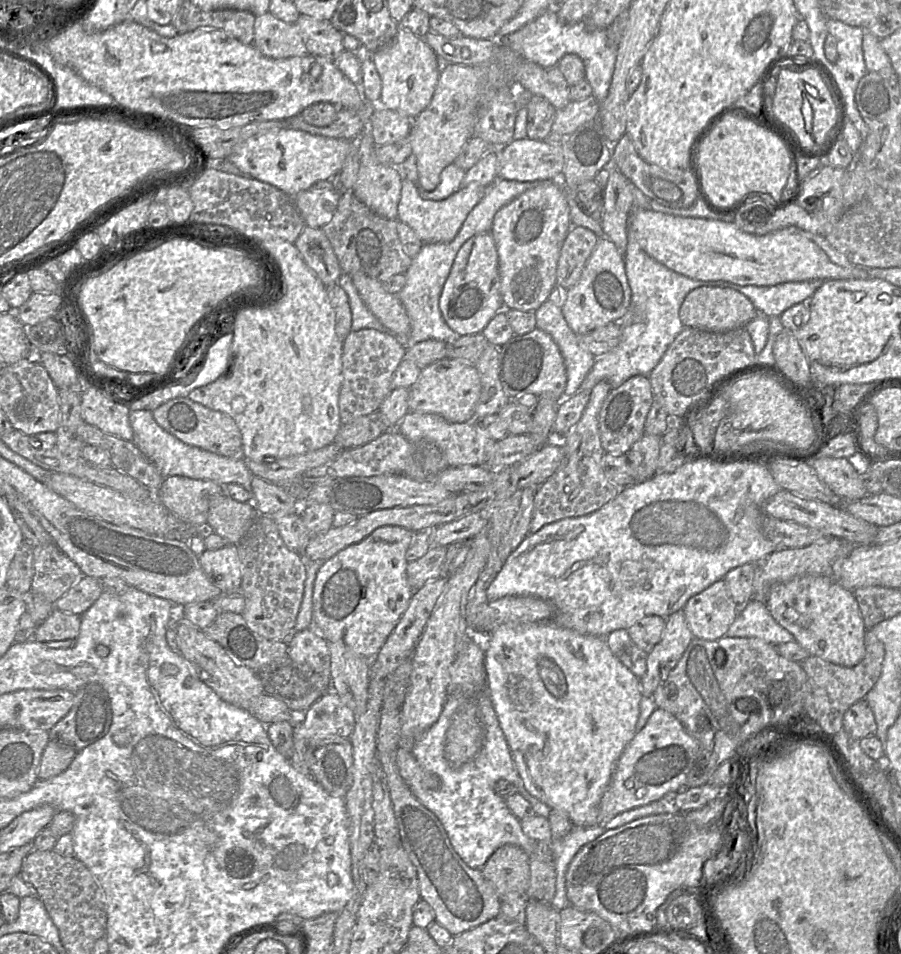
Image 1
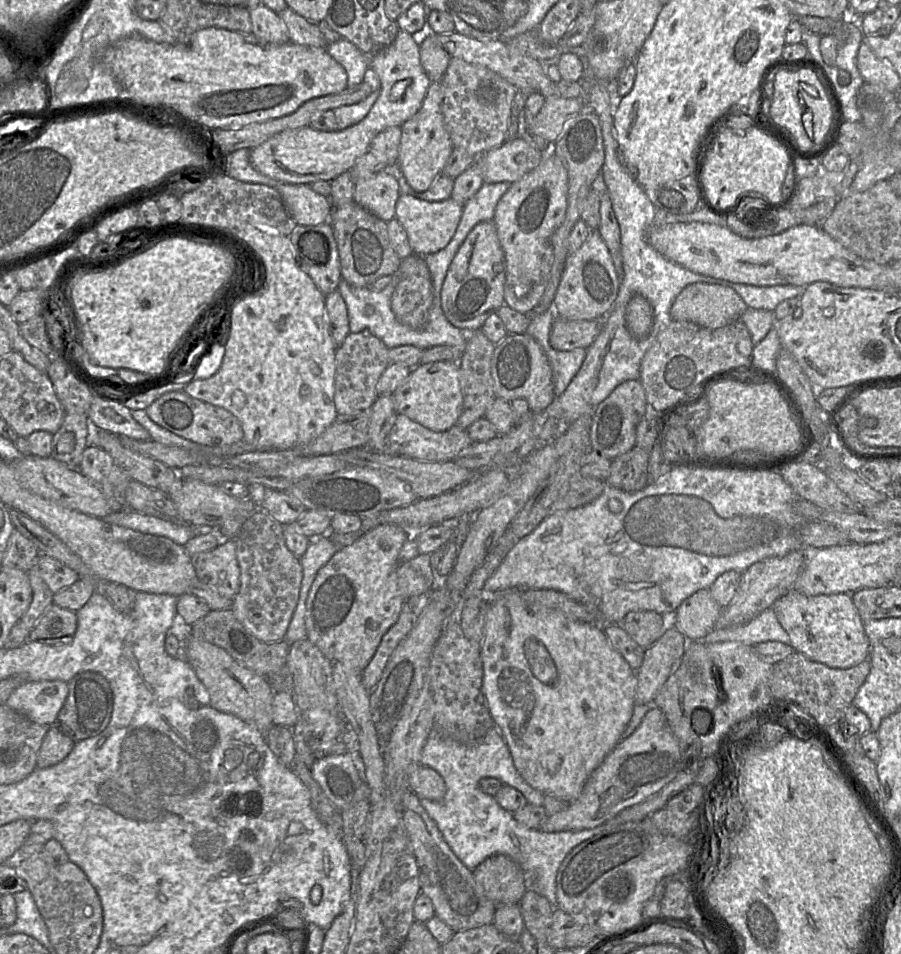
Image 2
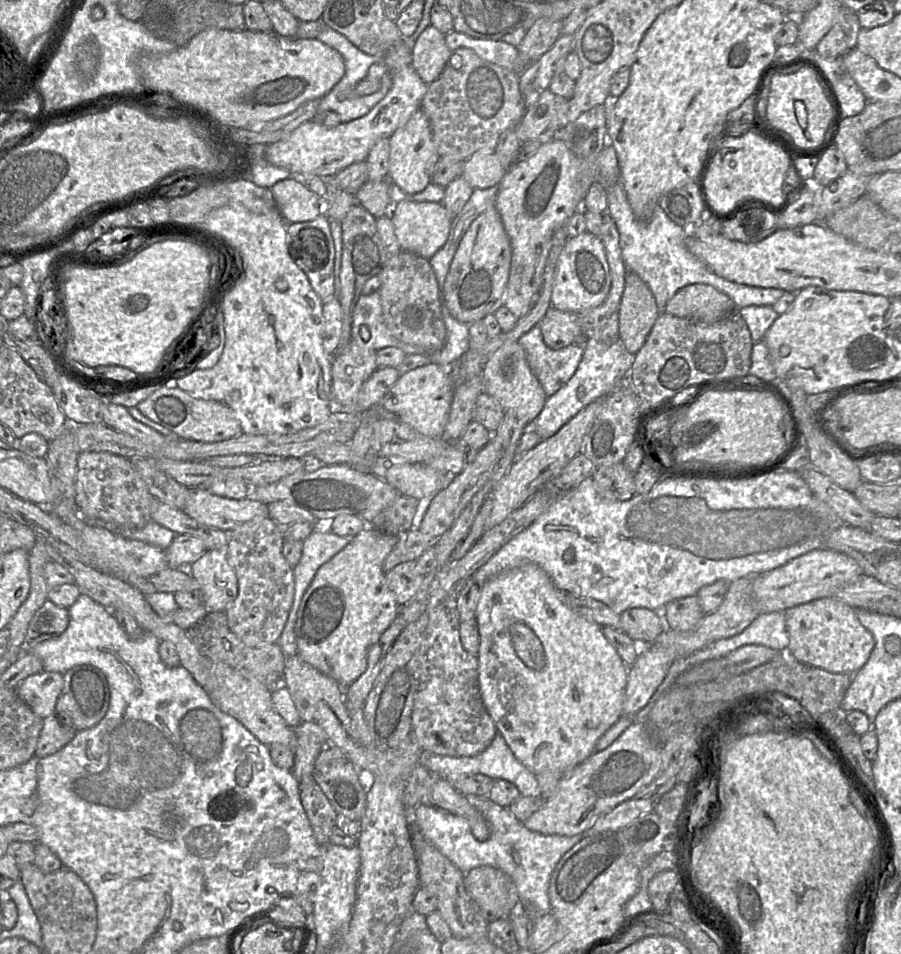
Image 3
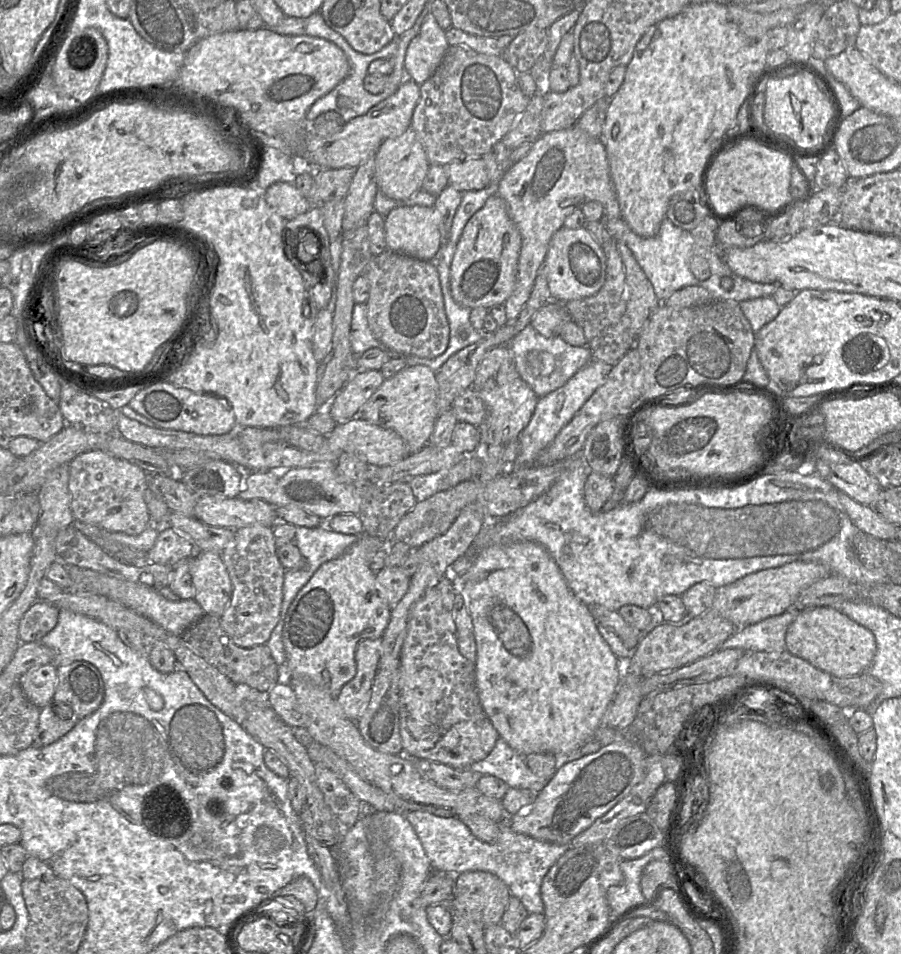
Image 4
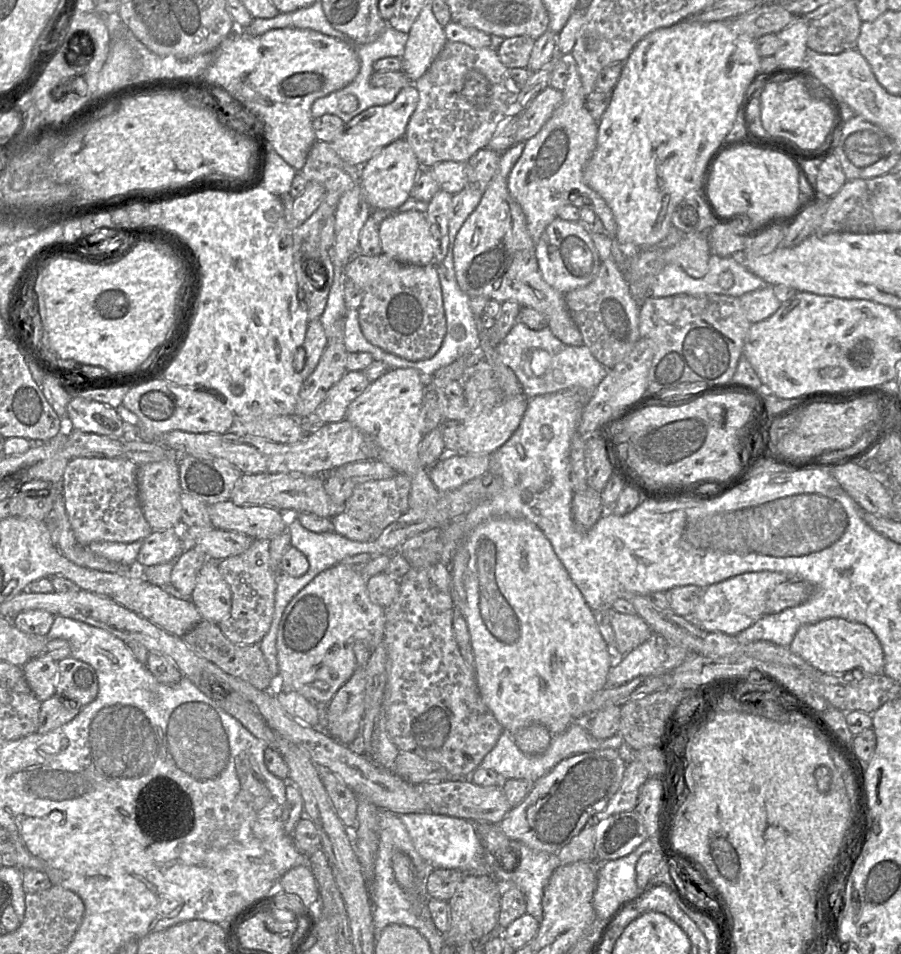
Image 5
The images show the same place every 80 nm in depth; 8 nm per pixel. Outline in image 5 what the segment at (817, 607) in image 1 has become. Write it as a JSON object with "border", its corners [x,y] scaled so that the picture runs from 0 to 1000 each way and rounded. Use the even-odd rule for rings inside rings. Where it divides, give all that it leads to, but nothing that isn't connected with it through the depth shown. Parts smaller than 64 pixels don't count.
{"border":[[[923,647],[889,656],[876,680],[906,701],[921,706],[939,706],[956,703],[963,706],[980,706],[981,686],[969,661],[958,653]]]}

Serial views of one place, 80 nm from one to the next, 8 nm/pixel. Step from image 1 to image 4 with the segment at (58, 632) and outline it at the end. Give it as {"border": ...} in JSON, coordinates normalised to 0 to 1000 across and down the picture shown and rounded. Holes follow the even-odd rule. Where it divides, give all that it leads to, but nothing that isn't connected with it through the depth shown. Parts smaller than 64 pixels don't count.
{"border":[[[51,629],[40,630],[26,645],[21,654],[23,674],[40,673],[60,659],[65,637]]]}

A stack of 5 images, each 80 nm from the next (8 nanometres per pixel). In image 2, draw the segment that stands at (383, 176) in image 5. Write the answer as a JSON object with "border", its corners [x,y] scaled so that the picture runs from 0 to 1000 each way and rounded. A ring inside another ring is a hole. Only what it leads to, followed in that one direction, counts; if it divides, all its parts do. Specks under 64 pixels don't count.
{"border":[[[481,85],[476,90],[466,114],[445,131],[445,147],[441,172],[452,192],[462,201],[471,201],[491,181],[496,167],[502,161],[498,139],[491,119],[492,95],[488,85]]]}

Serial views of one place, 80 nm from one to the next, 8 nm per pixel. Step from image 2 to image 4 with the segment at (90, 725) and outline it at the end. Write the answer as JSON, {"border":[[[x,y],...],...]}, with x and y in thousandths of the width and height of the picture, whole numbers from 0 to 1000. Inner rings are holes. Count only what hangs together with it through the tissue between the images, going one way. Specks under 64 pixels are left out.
{"border":[[[97,693],[63,699],[59,734],[77,740],[90,755],[103,748],[115,734],[117,721],[110,702]]]}

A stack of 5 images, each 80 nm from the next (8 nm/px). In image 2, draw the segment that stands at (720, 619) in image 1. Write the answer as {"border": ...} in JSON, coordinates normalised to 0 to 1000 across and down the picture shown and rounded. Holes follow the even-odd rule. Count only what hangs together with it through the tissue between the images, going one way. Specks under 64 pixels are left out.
{"border":[[[779,617],[760,628],[749,642],[749,656],[764,671],[779,671],[794,659],[801,636],[791,628],[787,617]]]}

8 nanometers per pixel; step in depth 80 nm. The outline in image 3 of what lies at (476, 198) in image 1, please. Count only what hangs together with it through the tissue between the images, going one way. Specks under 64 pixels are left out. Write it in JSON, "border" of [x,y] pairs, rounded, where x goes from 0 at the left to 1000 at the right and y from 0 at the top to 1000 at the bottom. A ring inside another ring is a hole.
{"border":[[[446,210],[436,214],[434,227],[438,246],[446,263],[452,263],[477,271],[496,253],[502,227],[488,212],[462,212]]]}

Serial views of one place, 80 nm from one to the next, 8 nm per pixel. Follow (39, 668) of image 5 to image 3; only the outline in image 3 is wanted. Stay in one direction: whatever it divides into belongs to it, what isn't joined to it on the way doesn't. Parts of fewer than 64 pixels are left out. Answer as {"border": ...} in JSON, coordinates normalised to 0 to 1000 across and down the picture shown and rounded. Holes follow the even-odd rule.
{"border":[[[47,702],[23,714],[18,726],[42,752],[49,754],[61,745],[70,718],[68,705]]]}

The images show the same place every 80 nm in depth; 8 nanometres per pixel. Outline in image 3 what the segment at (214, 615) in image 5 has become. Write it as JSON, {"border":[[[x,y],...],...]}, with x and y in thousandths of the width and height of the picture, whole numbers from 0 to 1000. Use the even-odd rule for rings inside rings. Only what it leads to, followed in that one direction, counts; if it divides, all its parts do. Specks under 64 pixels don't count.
{"border":[[[251,570],[229,577],[209,593],[209,599],[219,609],[224,632],[231,640],[249,640],[264,623],[264,608],[253,589]]]}

